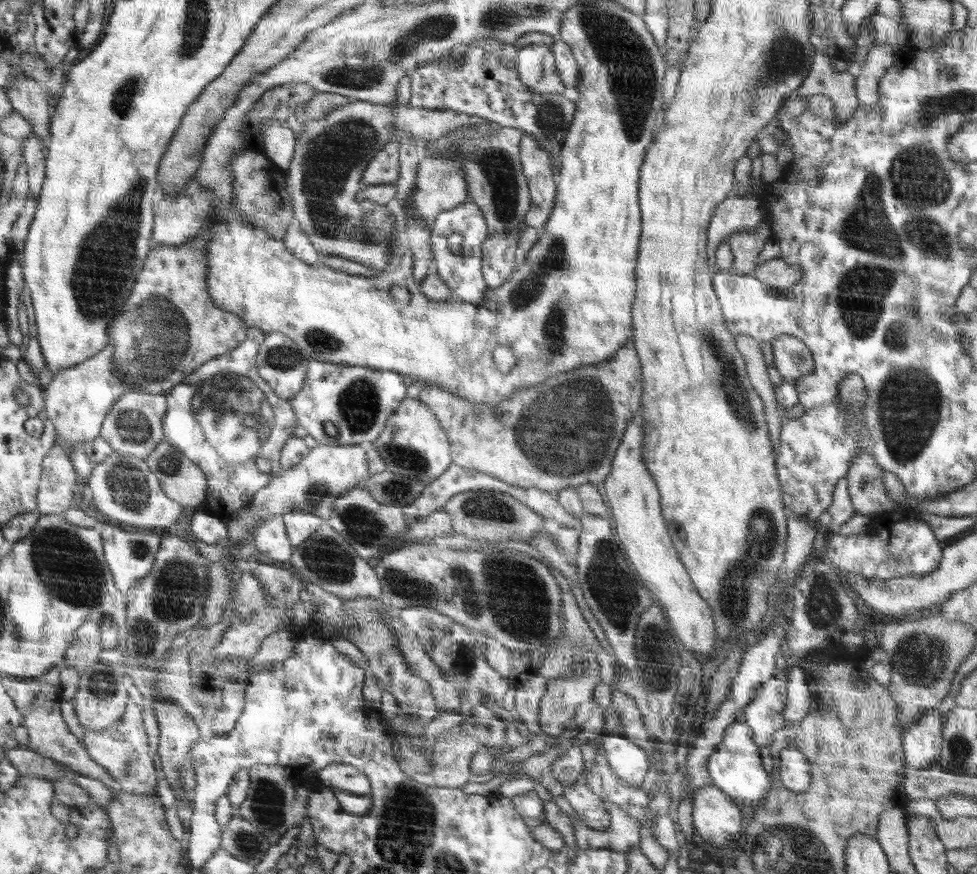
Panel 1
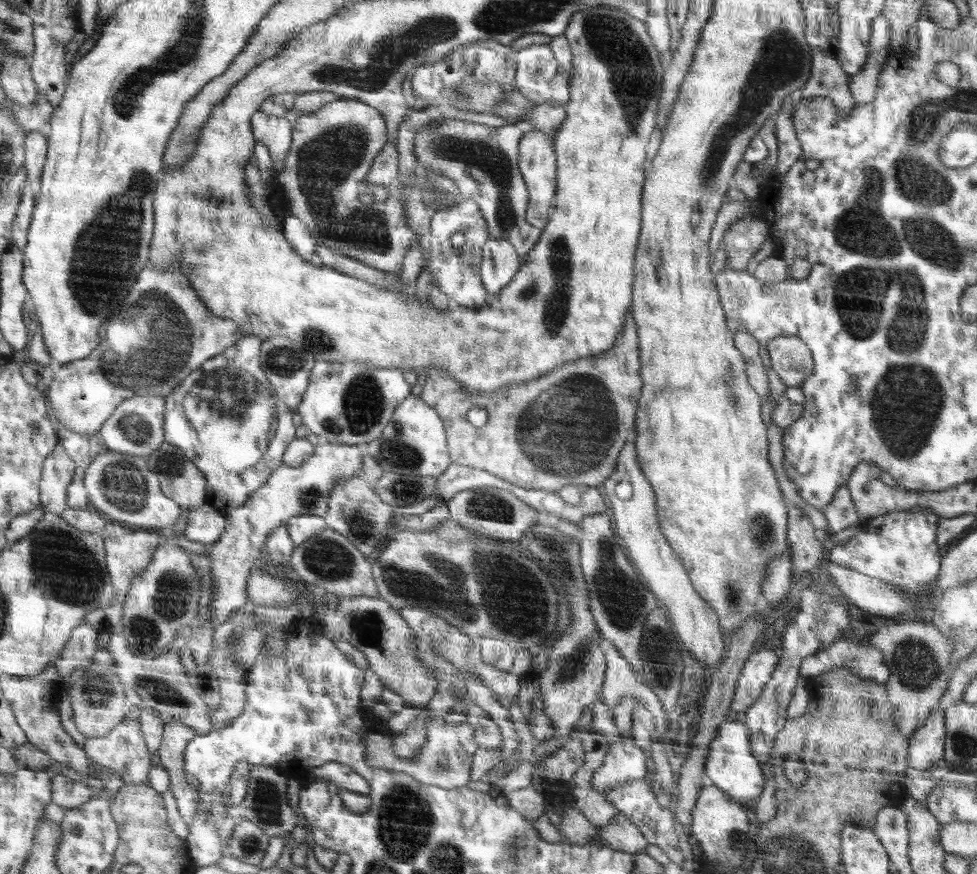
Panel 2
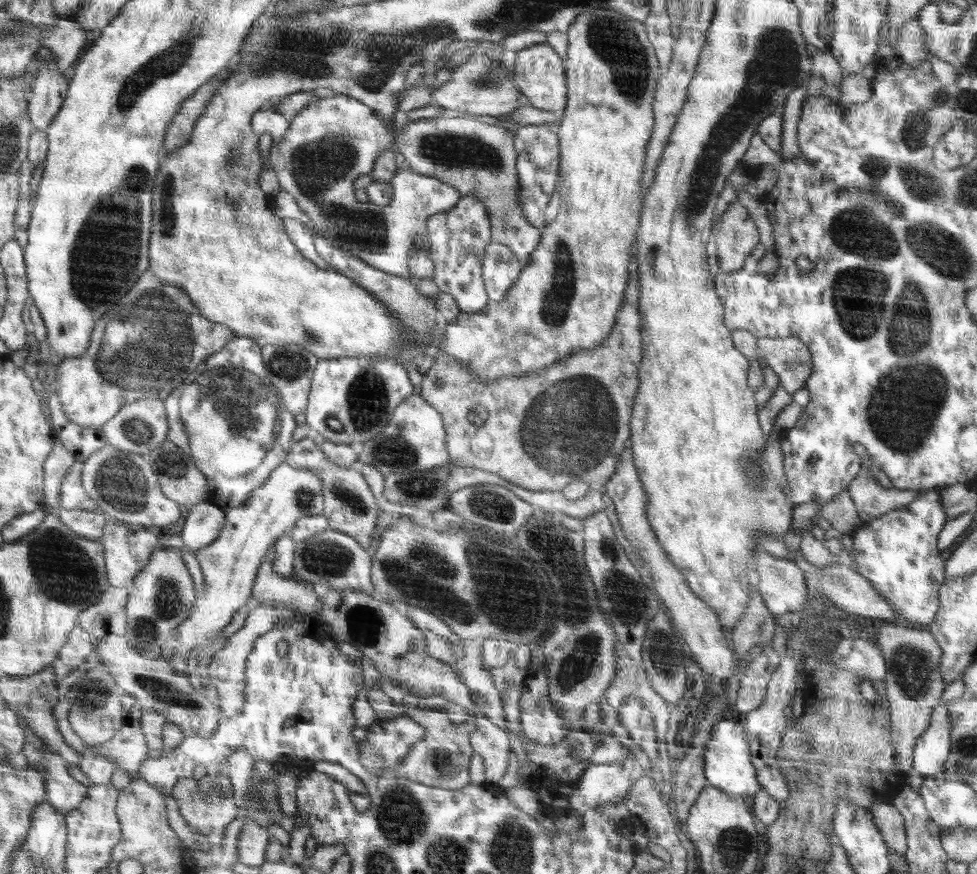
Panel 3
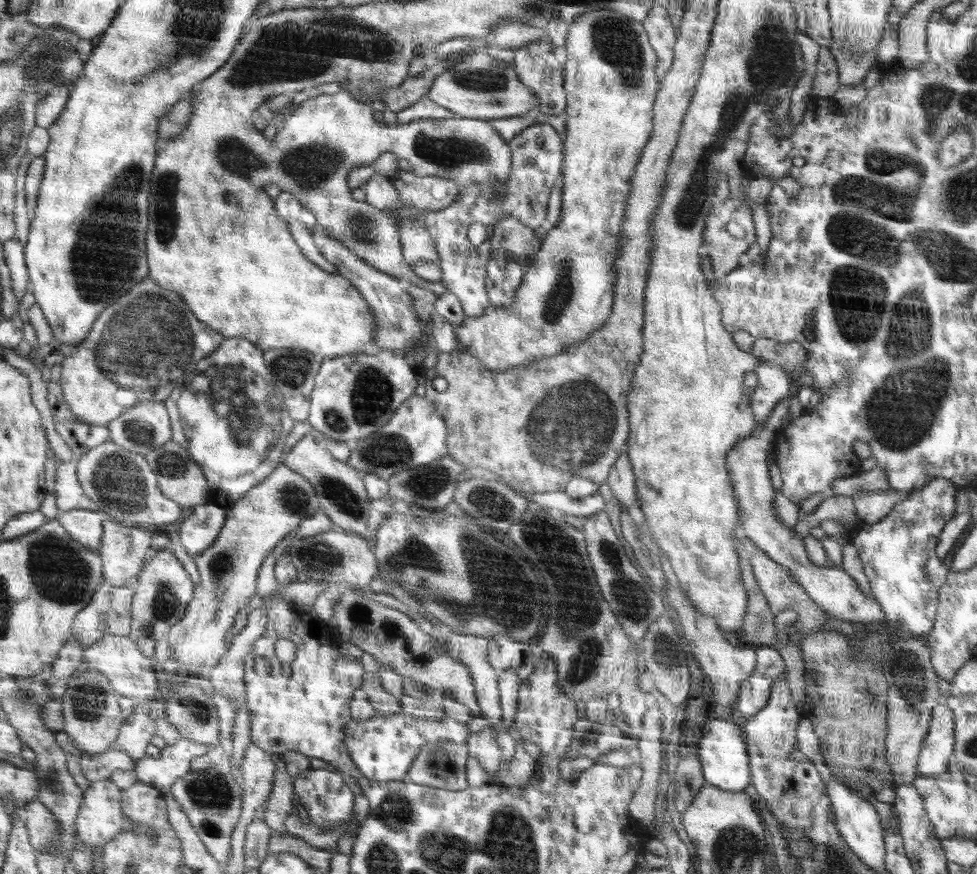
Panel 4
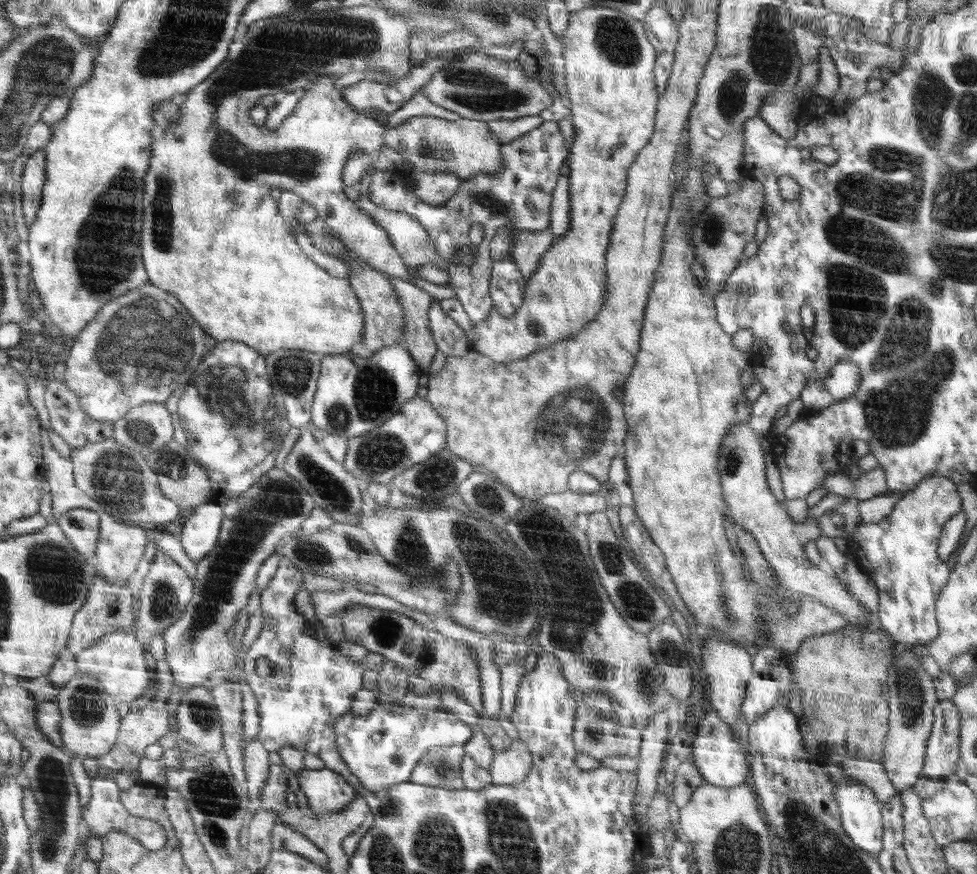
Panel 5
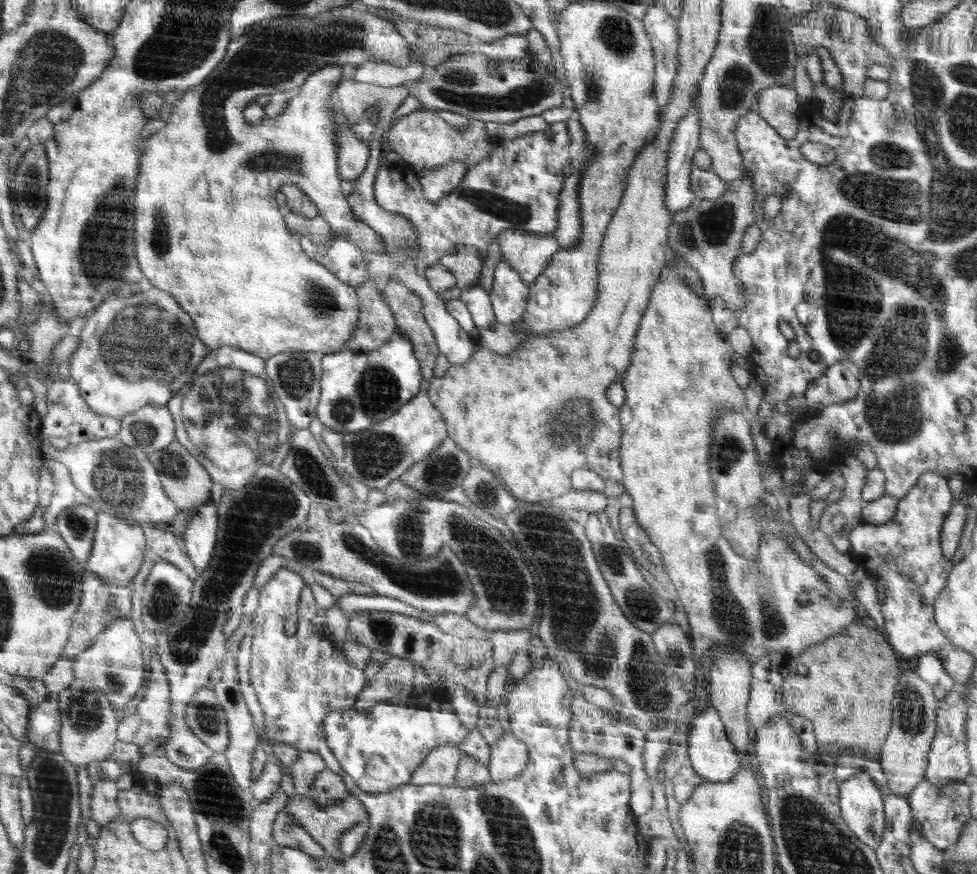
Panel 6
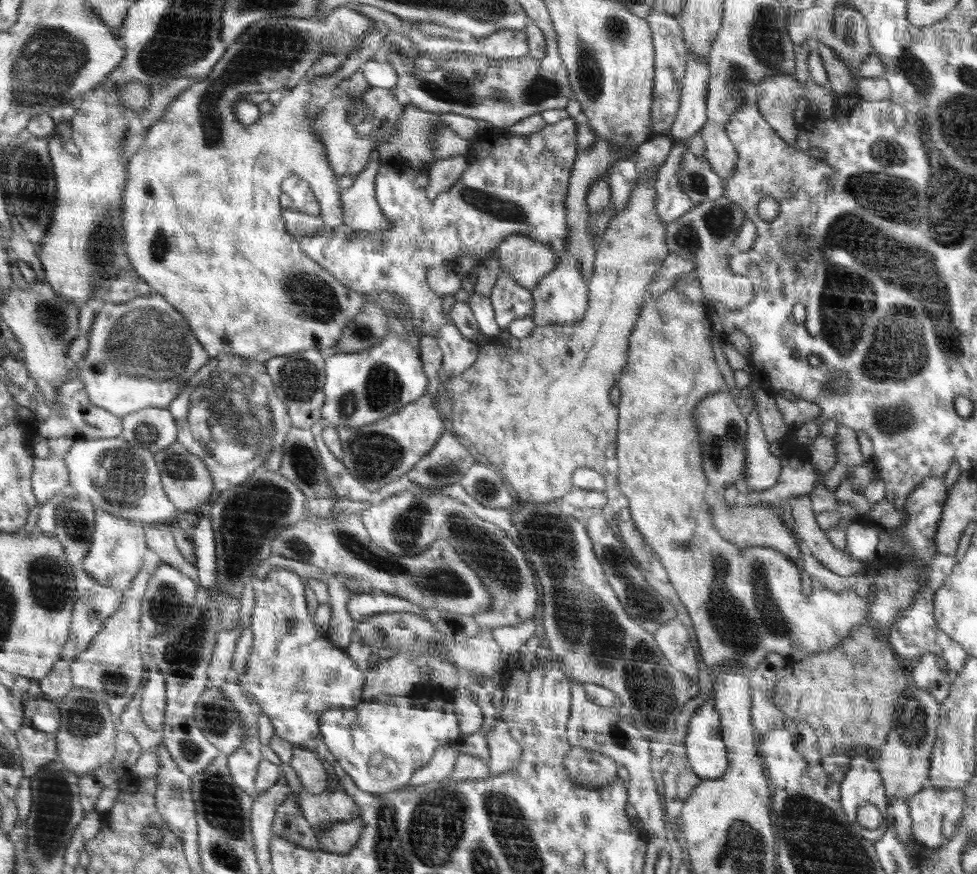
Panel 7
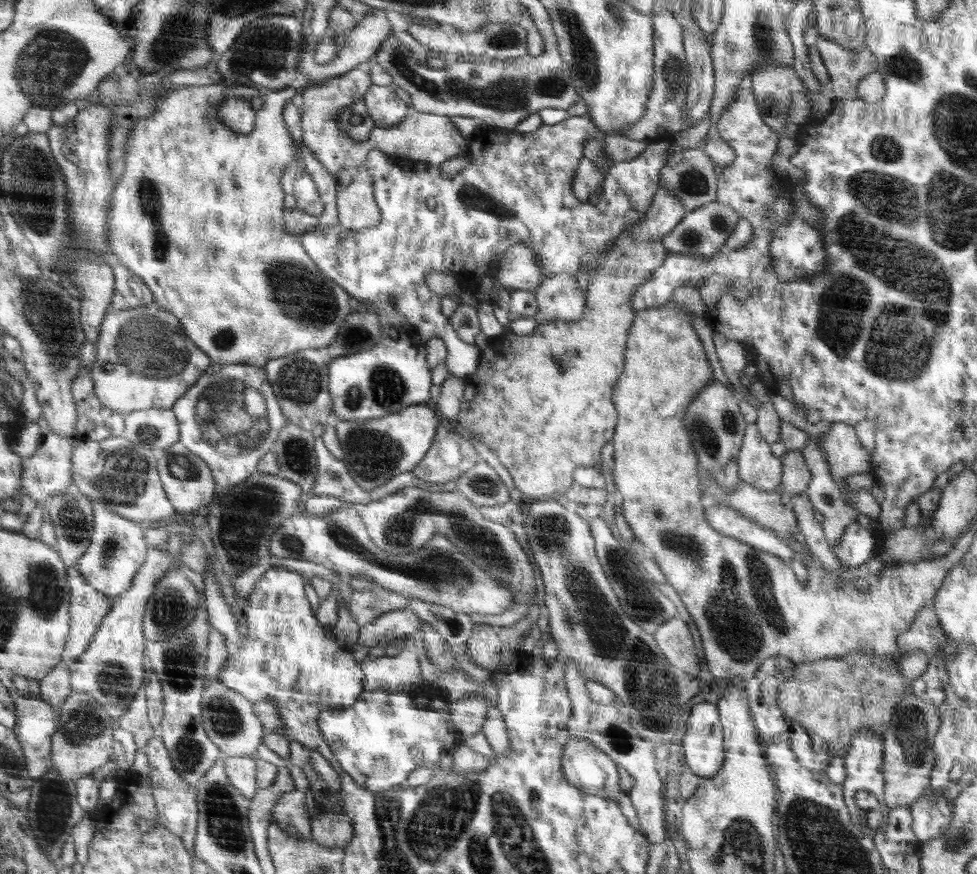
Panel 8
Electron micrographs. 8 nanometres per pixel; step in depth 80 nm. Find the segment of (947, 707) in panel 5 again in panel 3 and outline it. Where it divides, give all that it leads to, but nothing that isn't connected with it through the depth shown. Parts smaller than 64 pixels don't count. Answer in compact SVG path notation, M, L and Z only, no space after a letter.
M944 704L933 708L928 728L916 741L912 769L924 776L944 772L950 754L950 717Z

